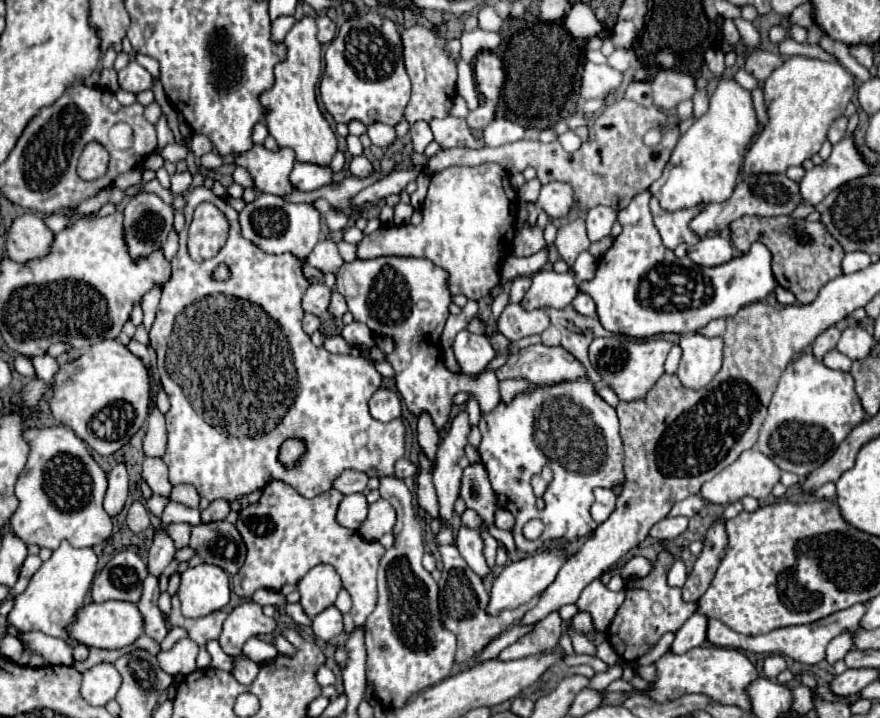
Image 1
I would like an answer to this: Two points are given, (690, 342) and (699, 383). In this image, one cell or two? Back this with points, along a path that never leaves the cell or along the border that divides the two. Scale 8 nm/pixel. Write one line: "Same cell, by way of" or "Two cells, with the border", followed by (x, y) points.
Same cell, by way of (695, 363)

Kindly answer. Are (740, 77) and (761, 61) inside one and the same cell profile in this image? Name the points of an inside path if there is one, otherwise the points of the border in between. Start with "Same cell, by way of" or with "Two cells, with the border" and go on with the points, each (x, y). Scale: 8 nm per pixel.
Two cells, with the border (742, 65), (748, 74), (752, 74), (762, 84)

